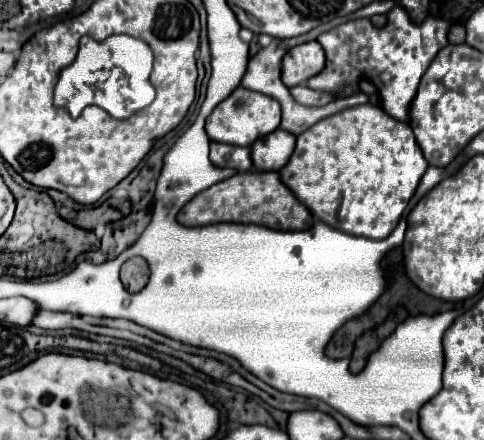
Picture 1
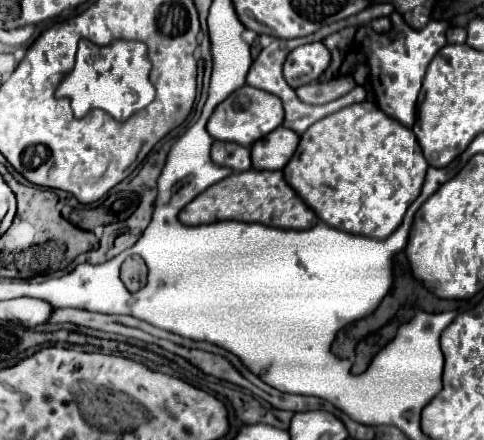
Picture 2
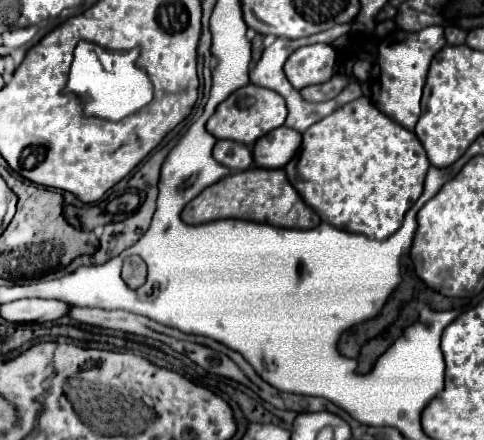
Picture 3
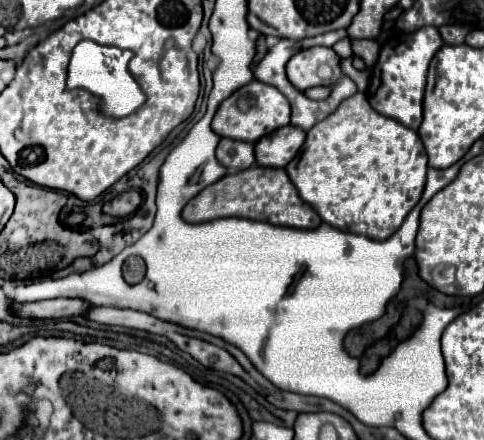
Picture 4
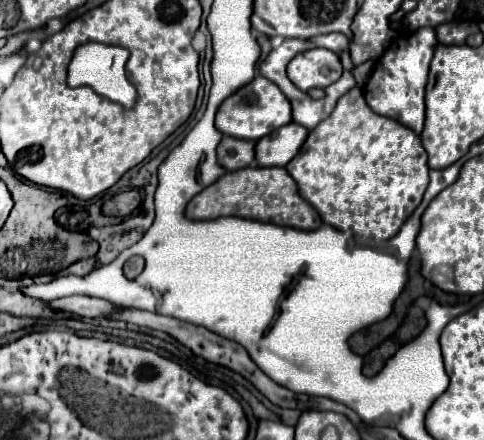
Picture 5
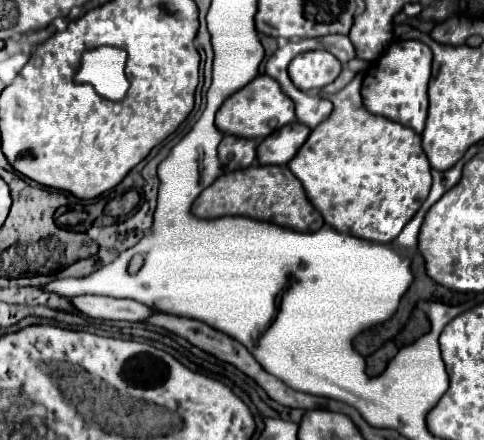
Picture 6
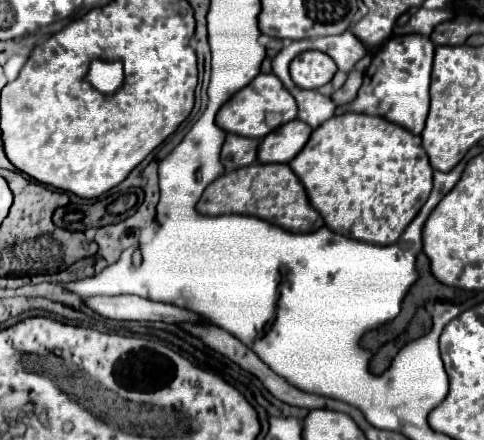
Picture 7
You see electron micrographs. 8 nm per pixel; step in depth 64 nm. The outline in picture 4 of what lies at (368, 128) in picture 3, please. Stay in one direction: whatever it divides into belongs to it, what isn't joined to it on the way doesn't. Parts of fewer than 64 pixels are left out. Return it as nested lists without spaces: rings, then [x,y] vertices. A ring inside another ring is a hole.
[[[362,92],[340,102],[334,114],[308,130],[300,154],[286,166],[298,194],[324,222],[372,240],[390,238],[418,204],[428,156],[418,134],[368,106]]]

